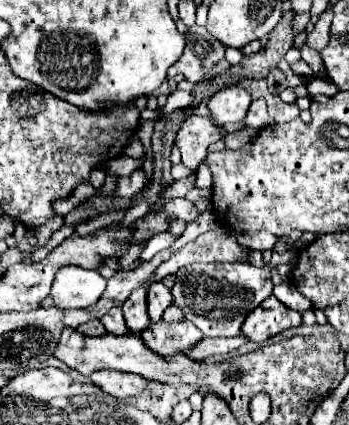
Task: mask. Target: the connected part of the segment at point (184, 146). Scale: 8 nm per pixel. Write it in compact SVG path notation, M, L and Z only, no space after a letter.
M188 118L180 124L176 134L176 146L182 154L182 164L190 170L190 174L198 172L198 166L204 162L210 144L218 142L218 130L204 118Z

